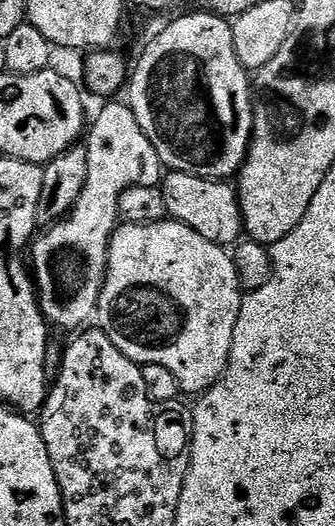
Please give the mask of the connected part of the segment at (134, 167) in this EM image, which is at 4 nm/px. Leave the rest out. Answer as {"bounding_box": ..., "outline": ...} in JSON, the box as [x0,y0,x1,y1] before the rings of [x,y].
{"bounding_box":[31,103,163,331],"outline":[[[117,103],[102,104],[105,106],[98,111],[94,121],[92,118],[91,124],[88,126],[87,163],[89,170],[87,171],[87,183],[79,195],[76,207],[69,212],[69,216],[64,221],[59,221],[56,225],[46,228],[45,234],[42,232],[31,245],[31,254],[33,253],[31,273],[35,278],[37,300],[41,302],[41,314],[54,330],[73,329],[72,331],[77,331],[88,326],[96,318],[99,295],[105,286],[105,273],[109,269],[109,244],[119,224],[120,196],[136,185],[157,187],[163,180],[161,160],[151,139],[147,139],[143,127],[139,127],[139,119],[135,119],[128,104],[113,104]]]}

